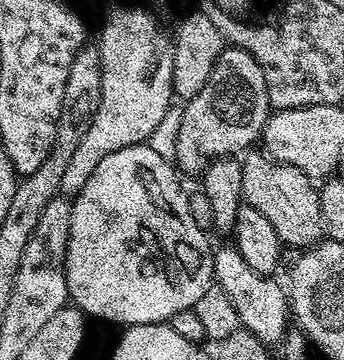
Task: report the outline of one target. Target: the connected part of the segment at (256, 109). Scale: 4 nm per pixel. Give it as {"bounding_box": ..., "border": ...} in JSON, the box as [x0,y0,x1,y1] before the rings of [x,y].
{"bounding_box":[175,47,271,173],"border":[[[222,47],[215,70],[211,78],[207,78],[207,86],[203,86],[203,90],[199,90],[199,94],[195,94],[195,98],[191,98],[183,109],[182,125],[175,145],[175,164],[182,173],[204,173],[213,160],[233,158],[252,149],[256,145],[253,143],[262,139],[271,115],[267,82],[259,62],[255,62],[247,50]]]}

